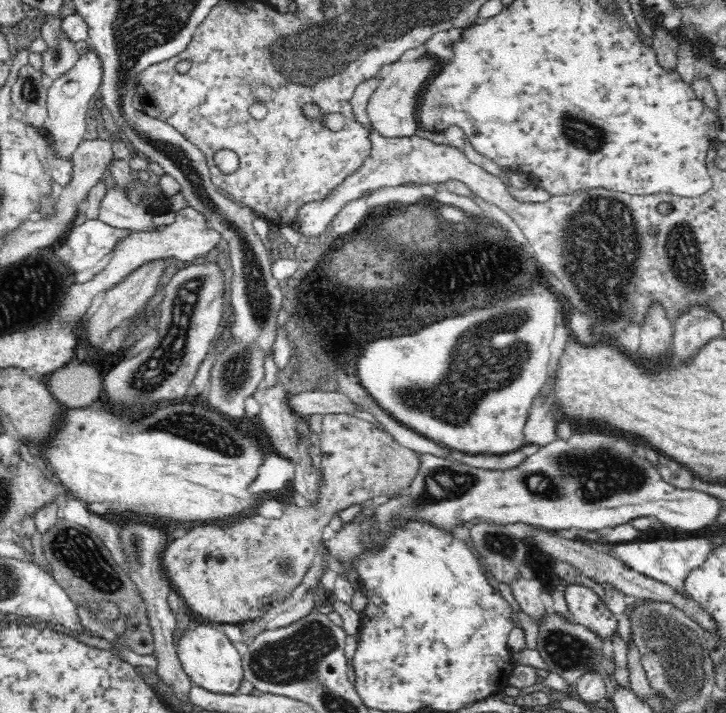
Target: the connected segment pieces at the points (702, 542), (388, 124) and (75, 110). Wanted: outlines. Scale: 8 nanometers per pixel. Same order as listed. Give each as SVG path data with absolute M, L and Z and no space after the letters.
M690 537L686 539L654 539L653 541L622 542L611 544L609 551L618 554L621 560L632 570L669 586L674 592L692 602L686 589L686 578L705 559L710 548L708 539Z
M423 56L411 61L397 61L391 66L391 71L380 80L380 86L370 96L367 102L367 115L373 128L387 138L407 138L419 129L415 121L414 96L423 82L434 72L434 59Z
M94 50L78 59L72 70L60 78L47 81L47 119L43 122L43 126L54 147L56 147L56 151L65 159L71 158L71 154L83 141L84 134L87 134L86 109L100 84L100 60Z

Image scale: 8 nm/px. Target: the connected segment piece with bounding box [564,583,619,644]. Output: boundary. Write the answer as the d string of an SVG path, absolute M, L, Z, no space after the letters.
M571 583L564 595L576 625L590 631L602 644L618 638L619 617L608 609L600 593L590 586Z

